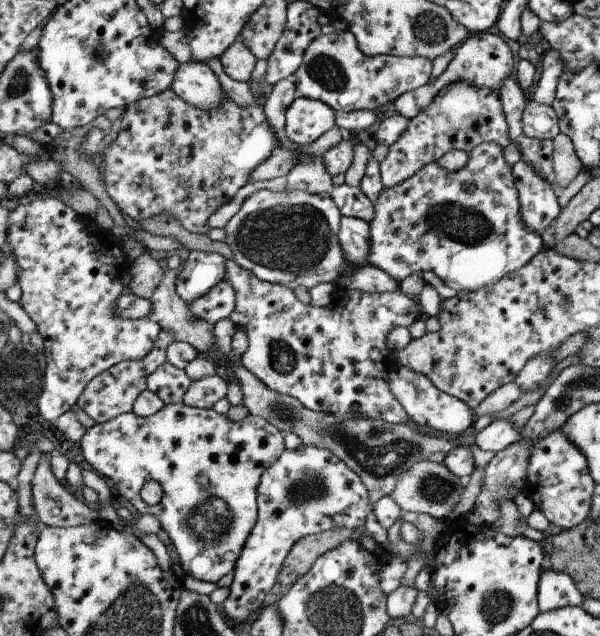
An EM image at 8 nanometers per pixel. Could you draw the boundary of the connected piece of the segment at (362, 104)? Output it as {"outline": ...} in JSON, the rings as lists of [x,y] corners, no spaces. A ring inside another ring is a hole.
{"outline":[[[352,31],[319,36],[306,51],[301,68],[294,75],[299,96],[327,102],[334,110],[371,110],[395,103],[404,93],[427,85],[431,60],[421,56],[368,56]]]}

